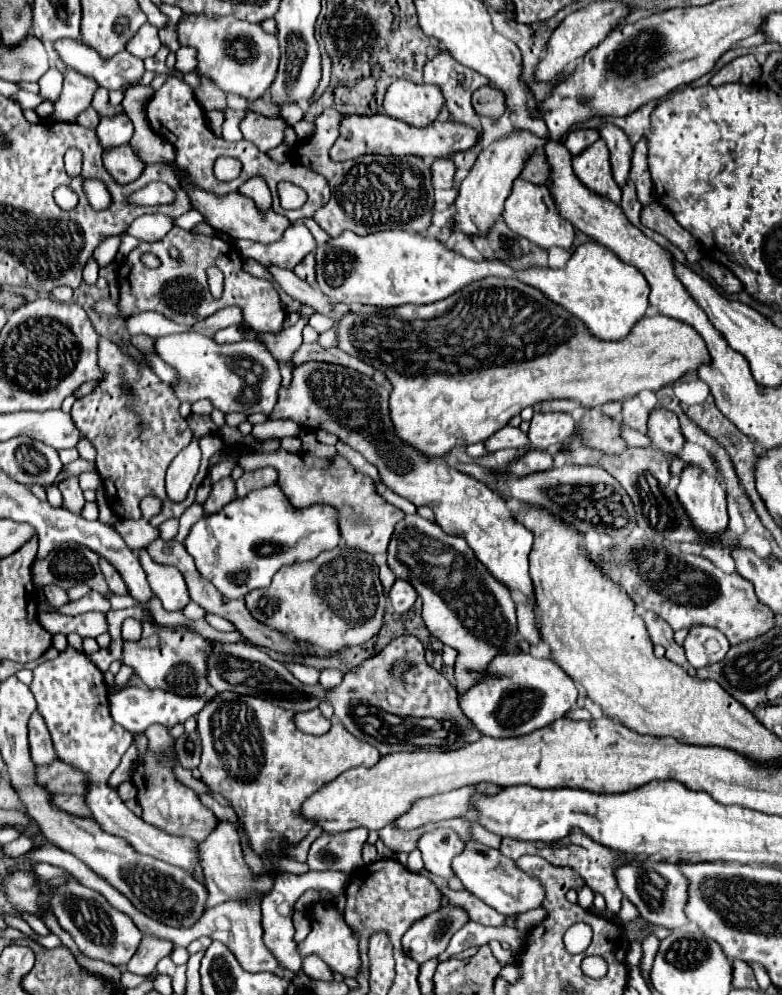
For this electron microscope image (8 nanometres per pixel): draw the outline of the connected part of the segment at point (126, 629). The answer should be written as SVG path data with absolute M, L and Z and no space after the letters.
M126 619L122 625L122 639L140 639L142 623L136 619Z

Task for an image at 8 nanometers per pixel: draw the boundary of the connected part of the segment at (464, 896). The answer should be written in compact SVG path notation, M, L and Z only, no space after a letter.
M425 868L418 874L428 877L446 895L451 904L464 909L468 913L470 921L476 921L476 923L482 923L482 925L490 925L490 927L498 927L498 925L504 923L504 915L494 911L490 905L486 905L478 897L474 897L472 893L451 890L448 887L447 880L430 873Z

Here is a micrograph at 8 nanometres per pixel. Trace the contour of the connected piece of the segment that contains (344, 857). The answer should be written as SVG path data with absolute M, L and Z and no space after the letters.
M352 829L350 833L322 833L310 851L308 851L308 867L312 871L336 869L344 873L352 873L360 869L362 863L362 845L368 839L366 829Z

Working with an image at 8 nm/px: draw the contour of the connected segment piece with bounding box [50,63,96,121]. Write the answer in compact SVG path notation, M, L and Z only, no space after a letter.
M56 63L56 67L64 73L64 89L58 101L54 103L54 111L50 119L58 121L76 121L76 117L90 107L92 95L96 91L96 85L92 81L86 81L86 77L78 77L76 73L70 73L68 69L62 69L62 65Z

